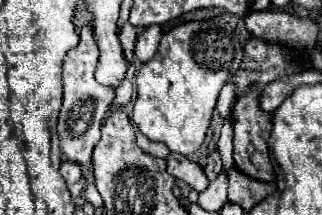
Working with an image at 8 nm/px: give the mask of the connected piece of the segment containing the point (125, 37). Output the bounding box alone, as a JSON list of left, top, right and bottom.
[120,21,136,63]

